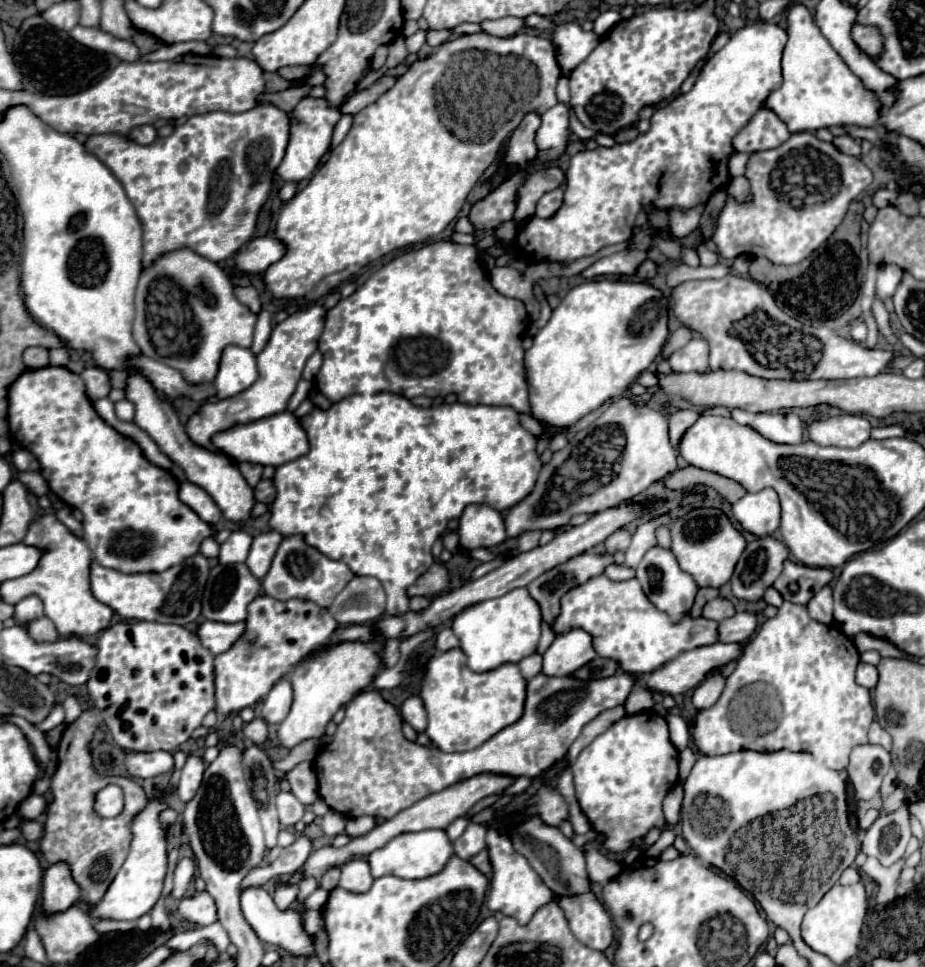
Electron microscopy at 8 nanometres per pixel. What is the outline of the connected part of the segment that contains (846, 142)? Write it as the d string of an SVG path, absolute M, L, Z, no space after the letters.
M839 135L839 137L835 137L835 139L833 139L833 145L835 145L839 151L847 153L847 155L861 155L859 143L857 143L853 137L849 137L849 135Z

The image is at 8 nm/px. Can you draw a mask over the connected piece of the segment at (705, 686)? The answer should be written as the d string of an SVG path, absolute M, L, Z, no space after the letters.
M715 673L715 675L709 675L695 691L693 691L693 697L691 697L691 701L693 701L693 705L695 705L695 709L709 709L717 699L719 699L719 695L721 695L721 691L723 691L723 683L725 683L725 679L721 677L721 673Z

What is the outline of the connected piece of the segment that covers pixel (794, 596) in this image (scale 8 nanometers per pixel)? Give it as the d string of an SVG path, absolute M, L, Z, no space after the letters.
M785 561L783 573L777 577L777 583L773 585L777 591L781 591L783 599L799 605L807 605L809 599L829 581L833 579L831 569L815 569L805 567L799 563Z

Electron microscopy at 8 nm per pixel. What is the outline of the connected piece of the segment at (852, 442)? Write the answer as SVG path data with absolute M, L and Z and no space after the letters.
M837 415L809 425L809 437L821 445L859 447L871 439L871 423L861 415Z

